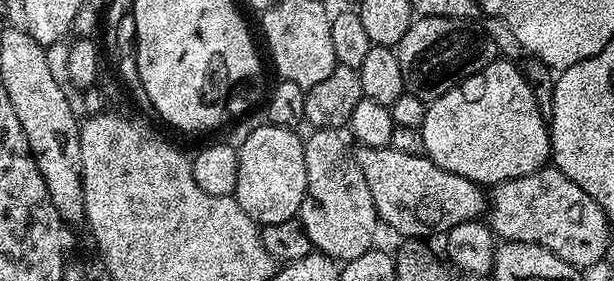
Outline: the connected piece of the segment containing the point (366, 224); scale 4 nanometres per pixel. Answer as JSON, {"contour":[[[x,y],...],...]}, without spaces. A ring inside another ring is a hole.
{"contour":[[[312,129],[309,134],[304,137],[306,195],[302,199],[298,222],[315,252],[325,253],[337,263],[358,259],[358,255],[373,248],[375,241],[372,240],[378,226],[370,187],[366,187],[366,179],[350,149],[348,153],[349,142],[344,142],[337,130]]]}

